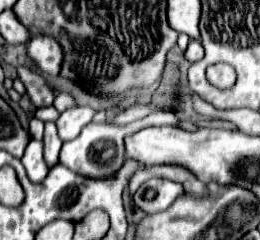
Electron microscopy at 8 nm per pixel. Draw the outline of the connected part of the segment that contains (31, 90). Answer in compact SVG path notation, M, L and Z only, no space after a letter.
M19 66L19 68L17 68L17 76L19 76L19 80L25 84L25 92L27 92L29 100L31 100L31 104L33 104L35 108L51 106L53 100L55 100L55 96L59 94L59 90L51 88L41 74L29 70L27 66Z

